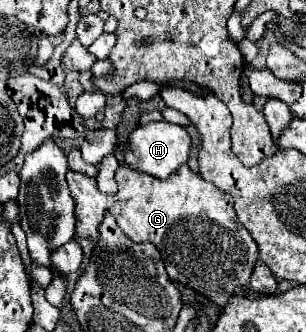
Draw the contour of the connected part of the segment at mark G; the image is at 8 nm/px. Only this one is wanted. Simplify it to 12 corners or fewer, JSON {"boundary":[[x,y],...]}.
{"boundary":[[186,164],[128,166],[118,192],[68,172],[74,240],[105,212],[162,254],[172,282],[224,308],[260,250],[230,194]]}

